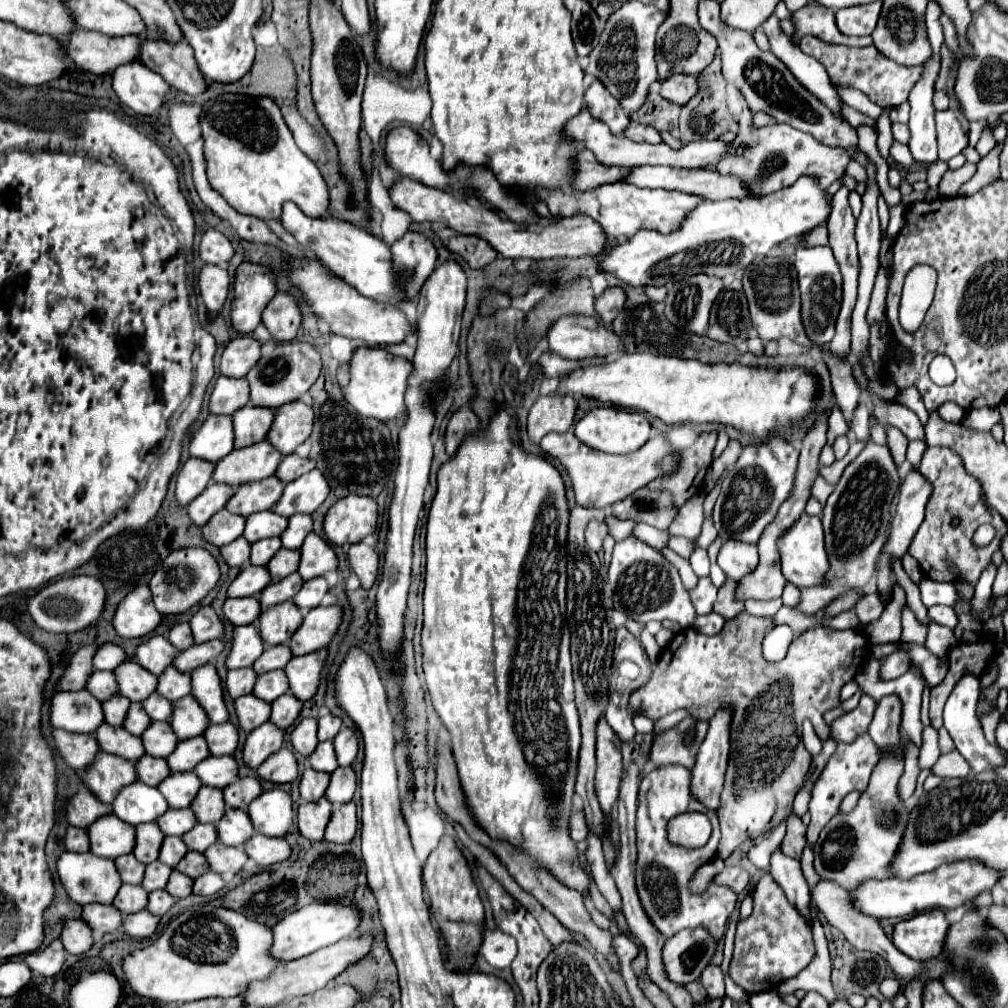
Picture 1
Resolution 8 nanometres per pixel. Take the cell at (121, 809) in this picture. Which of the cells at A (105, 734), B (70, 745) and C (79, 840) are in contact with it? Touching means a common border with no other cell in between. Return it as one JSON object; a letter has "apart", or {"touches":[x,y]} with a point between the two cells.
{"A":"apart","B":"apart","C":"apart"}

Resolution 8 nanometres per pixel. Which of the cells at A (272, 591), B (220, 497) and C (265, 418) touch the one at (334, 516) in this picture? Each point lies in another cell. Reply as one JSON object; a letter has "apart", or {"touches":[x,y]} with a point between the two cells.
{"A":"apart","B":"apart","C":"apart"}

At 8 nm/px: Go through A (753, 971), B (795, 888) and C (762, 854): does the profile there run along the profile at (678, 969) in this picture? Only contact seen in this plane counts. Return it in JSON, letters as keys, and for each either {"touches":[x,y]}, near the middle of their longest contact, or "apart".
{"A":"apart","B":"apart","C":"apart"}

